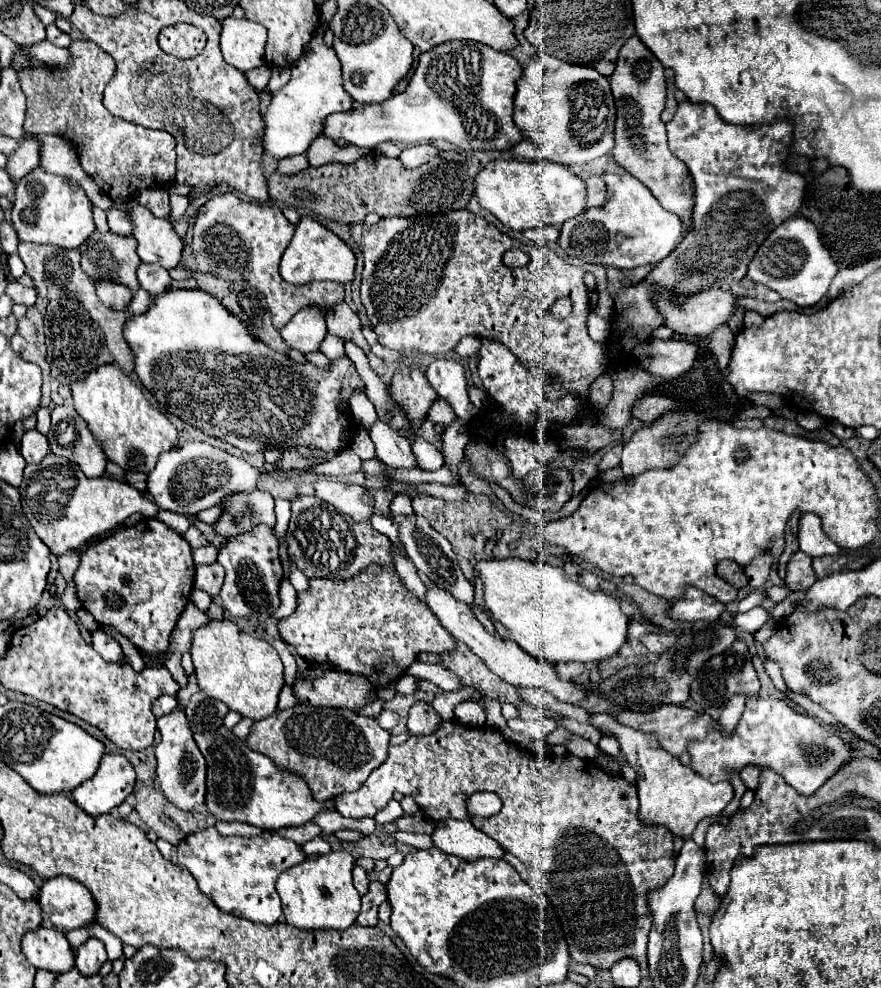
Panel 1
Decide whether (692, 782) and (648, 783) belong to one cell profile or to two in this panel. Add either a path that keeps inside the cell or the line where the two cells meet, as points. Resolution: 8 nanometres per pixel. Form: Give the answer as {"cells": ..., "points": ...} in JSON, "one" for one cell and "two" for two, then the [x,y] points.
{"cells":"one","points":[[681,793],[656,790]]}

